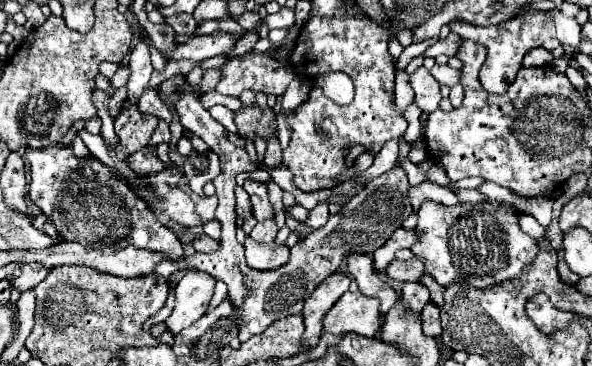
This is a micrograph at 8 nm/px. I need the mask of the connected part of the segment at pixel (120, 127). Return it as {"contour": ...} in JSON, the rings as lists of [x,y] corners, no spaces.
{"contour":[[[131,103],[127,109],[123,109],[117,119],[115,119],[115,135],[117,135],[117,145],[111,147],[111,153],[117,161],[127,159],[135,151],[143,149],[149,139],[153,129],[157,127],[157,117],[141,113],[135,103]]]}

